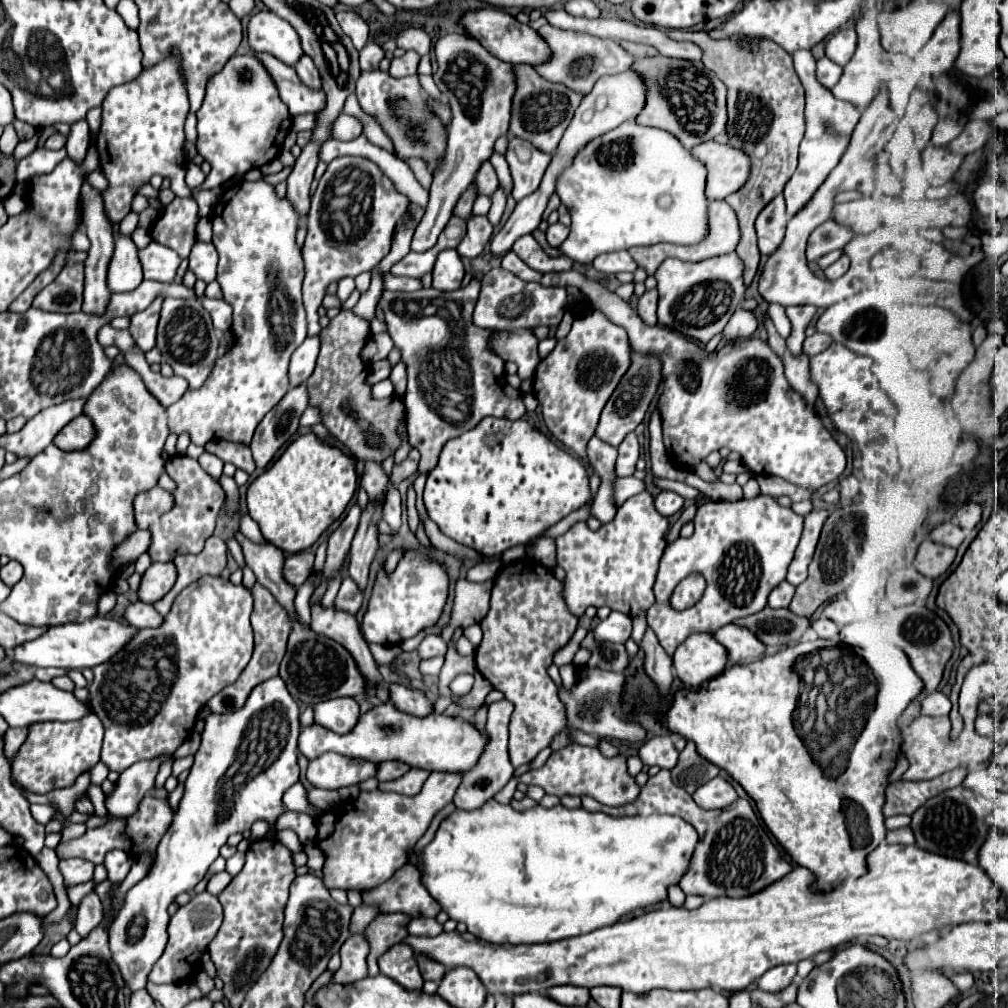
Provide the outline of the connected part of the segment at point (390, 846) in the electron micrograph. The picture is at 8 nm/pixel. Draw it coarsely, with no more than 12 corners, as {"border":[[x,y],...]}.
{"border":[[463,773],[421,793],[369,791],[317,823],[327,889],[371,889],[453,801]]}

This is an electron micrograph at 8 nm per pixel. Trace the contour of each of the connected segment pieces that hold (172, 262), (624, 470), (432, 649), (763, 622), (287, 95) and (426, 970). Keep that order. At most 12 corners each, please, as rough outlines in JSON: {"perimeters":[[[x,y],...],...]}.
{"perimeters":[[[153,241],[139,251],[143,279],[175,281],[181,257]],[[635,433],[617,447],[615,475],[627,477],[635,473],[639,459],[639,443]],[[429,635],[417,647],[421,659],[447,653],[447,643]],[[765,607],[733,621],[769,649],[789,647],[809,619]],[[257,55],[293,115],[319,113],[323,89],[307,89],[293,67]],[[417,957],[421,977],[425,981],[439,981],[445,975],[443,965]]]}

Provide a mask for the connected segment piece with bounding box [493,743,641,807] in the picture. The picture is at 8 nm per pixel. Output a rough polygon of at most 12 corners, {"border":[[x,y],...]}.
{"border":[[573,743],[541,769],[512,777],[493,799],[509,804],[518,784],[547,795],[589,795],[603,805],[641,791],[625,755]]}

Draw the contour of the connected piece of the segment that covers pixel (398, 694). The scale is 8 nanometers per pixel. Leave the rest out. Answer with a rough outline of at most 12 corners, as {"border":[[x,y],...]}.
{"border":[[391,685],[391,701],[415,717],[433,713],[433,703],[421,691]]}

